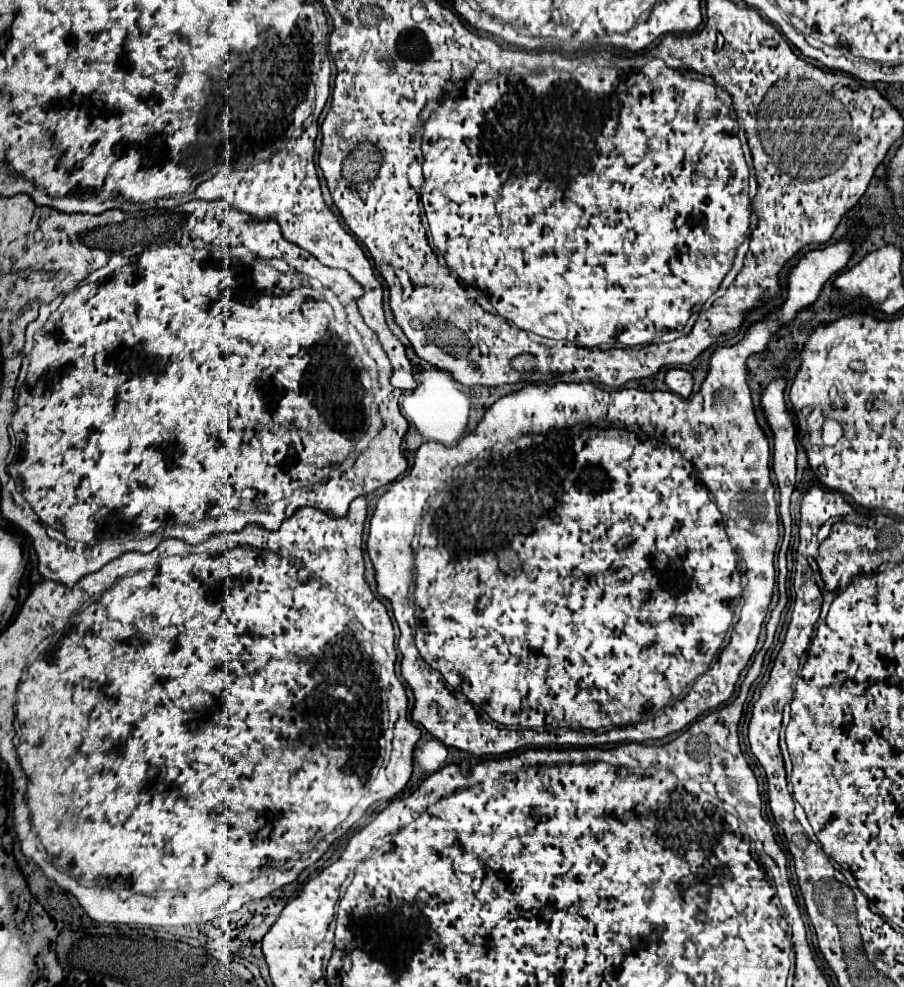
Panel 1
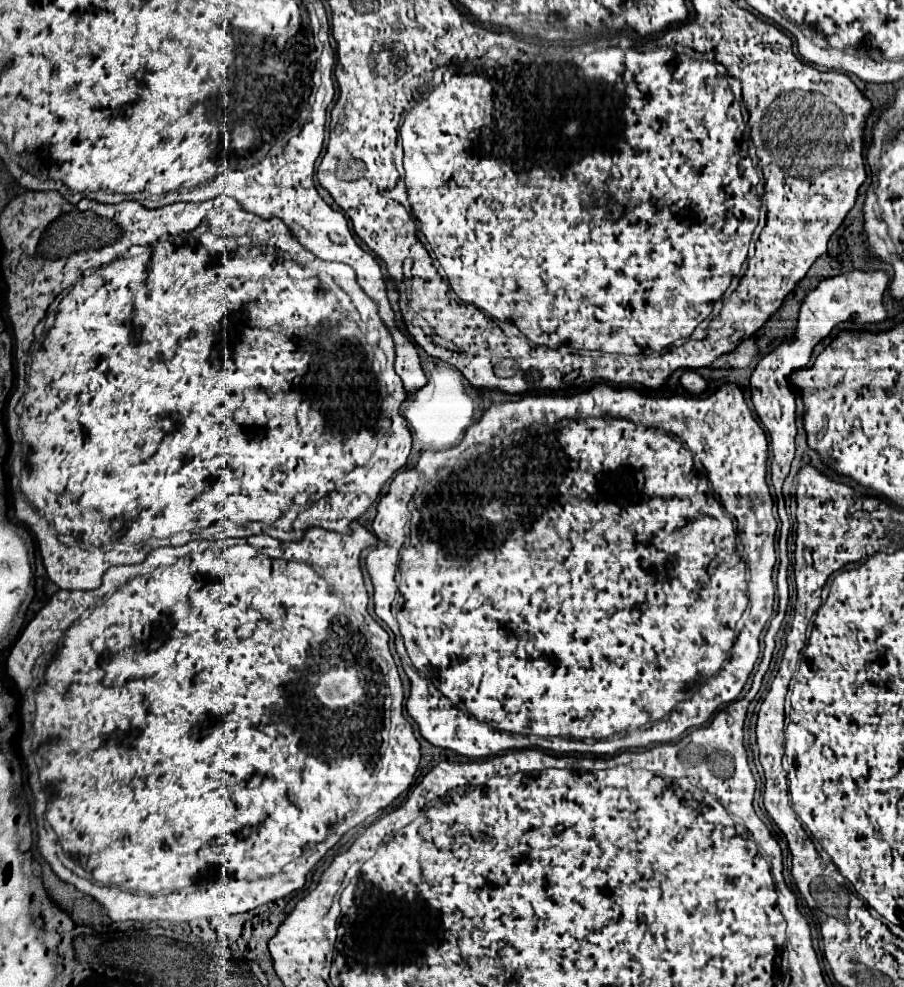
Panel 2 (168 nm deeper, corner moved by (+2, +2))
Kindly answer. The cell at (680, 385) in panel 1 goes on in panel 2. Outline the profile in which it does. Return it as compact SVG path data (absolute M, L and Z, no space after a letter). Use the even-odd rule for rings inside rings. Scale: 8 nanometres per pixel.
M691 370L683 372L681 384L683 384L683 388L685 388L687 392L691 392L691 394L695 394L695 396L697 396L697 394L703 394L703 392L707 390L707 380L705 380L701 374L691 372Z

